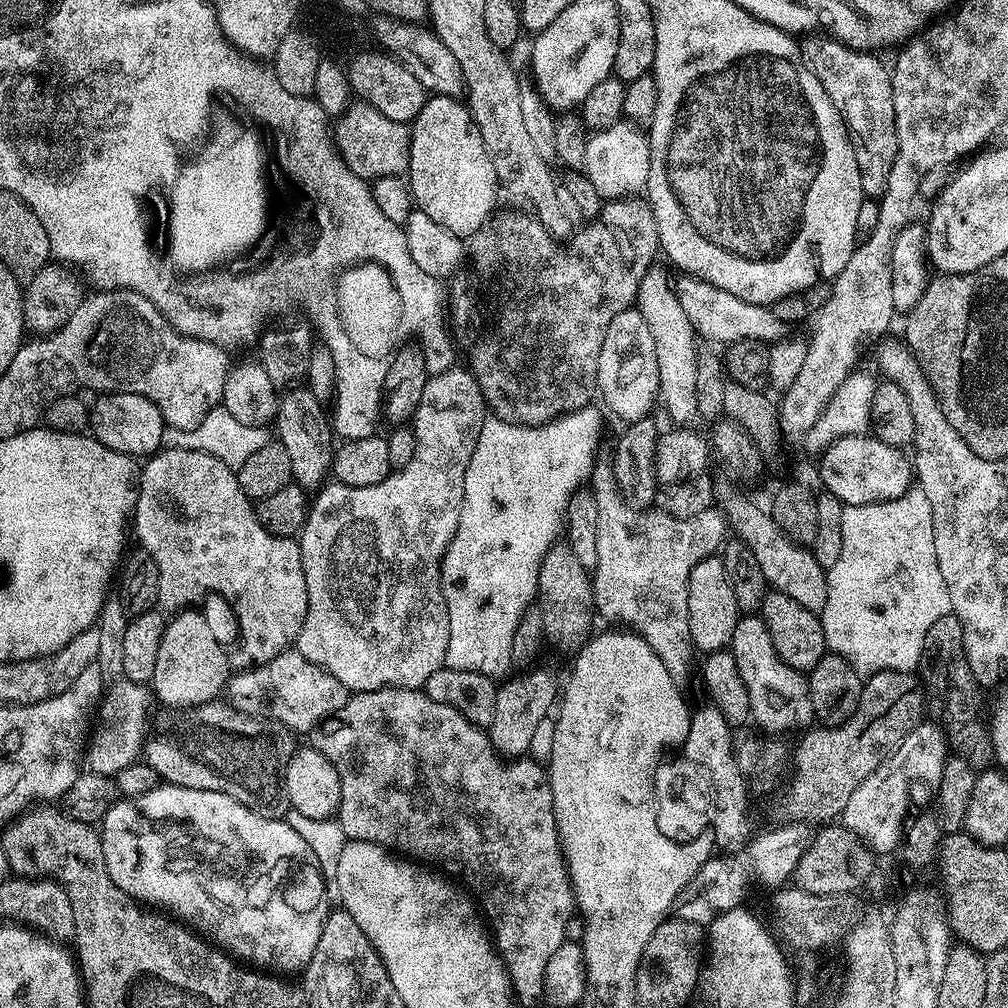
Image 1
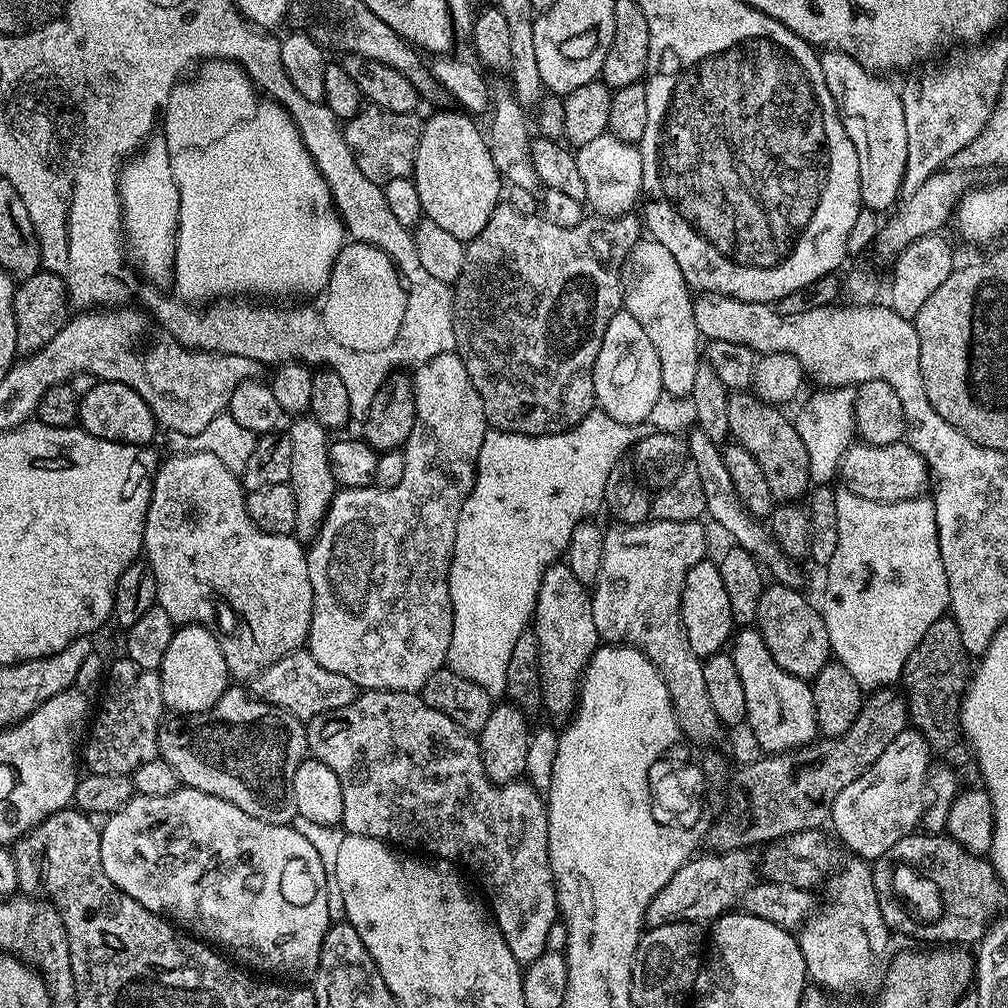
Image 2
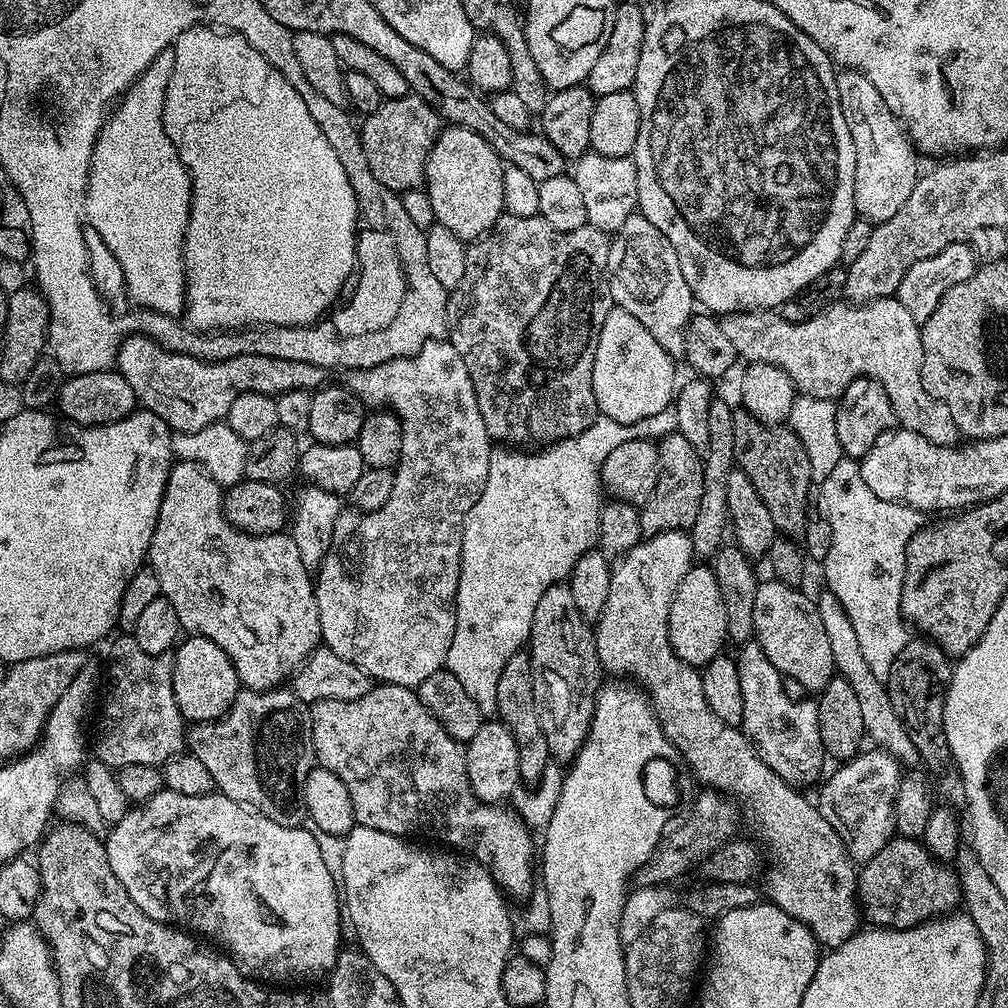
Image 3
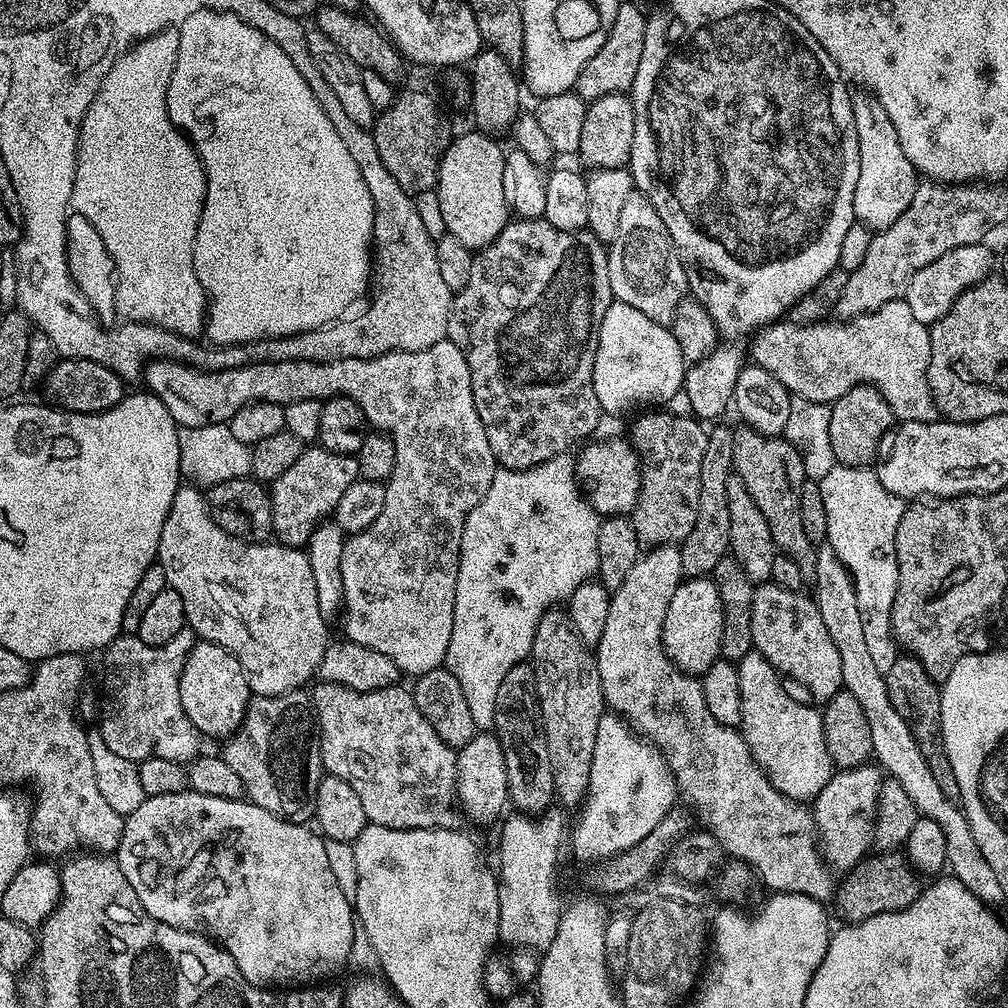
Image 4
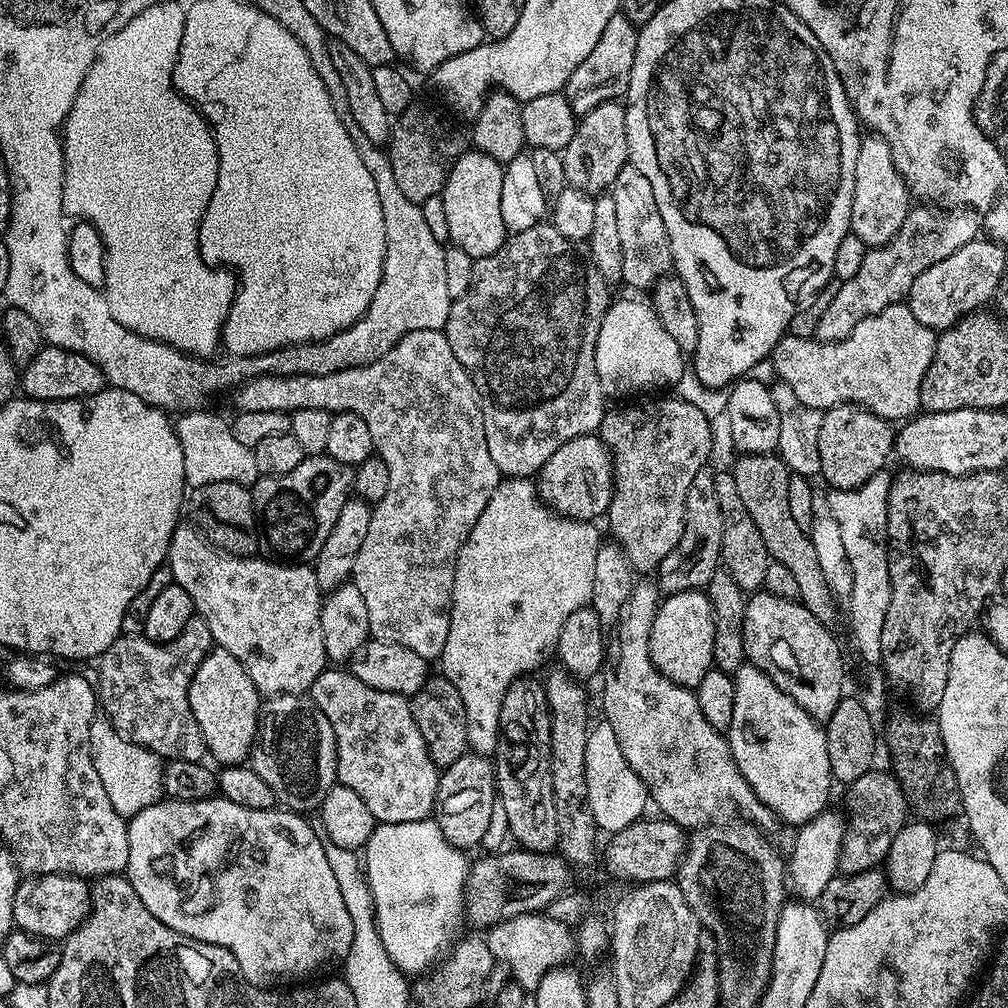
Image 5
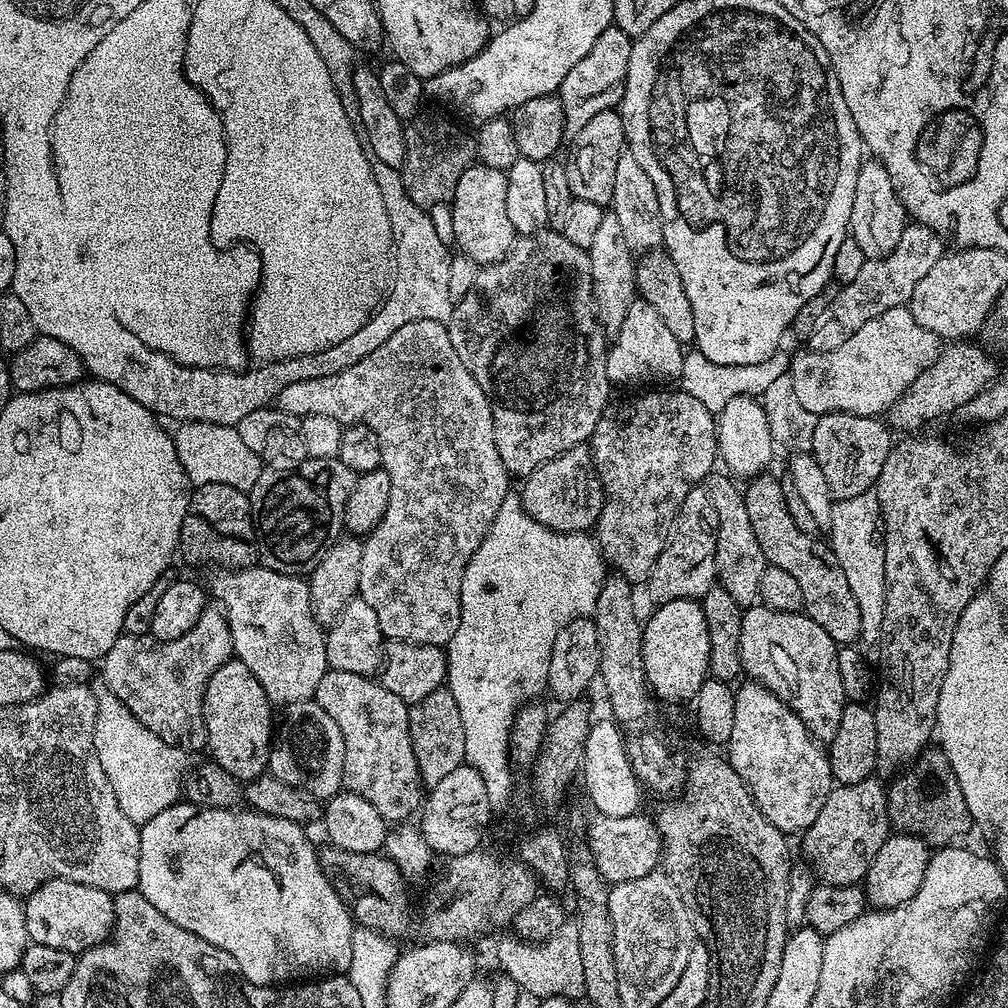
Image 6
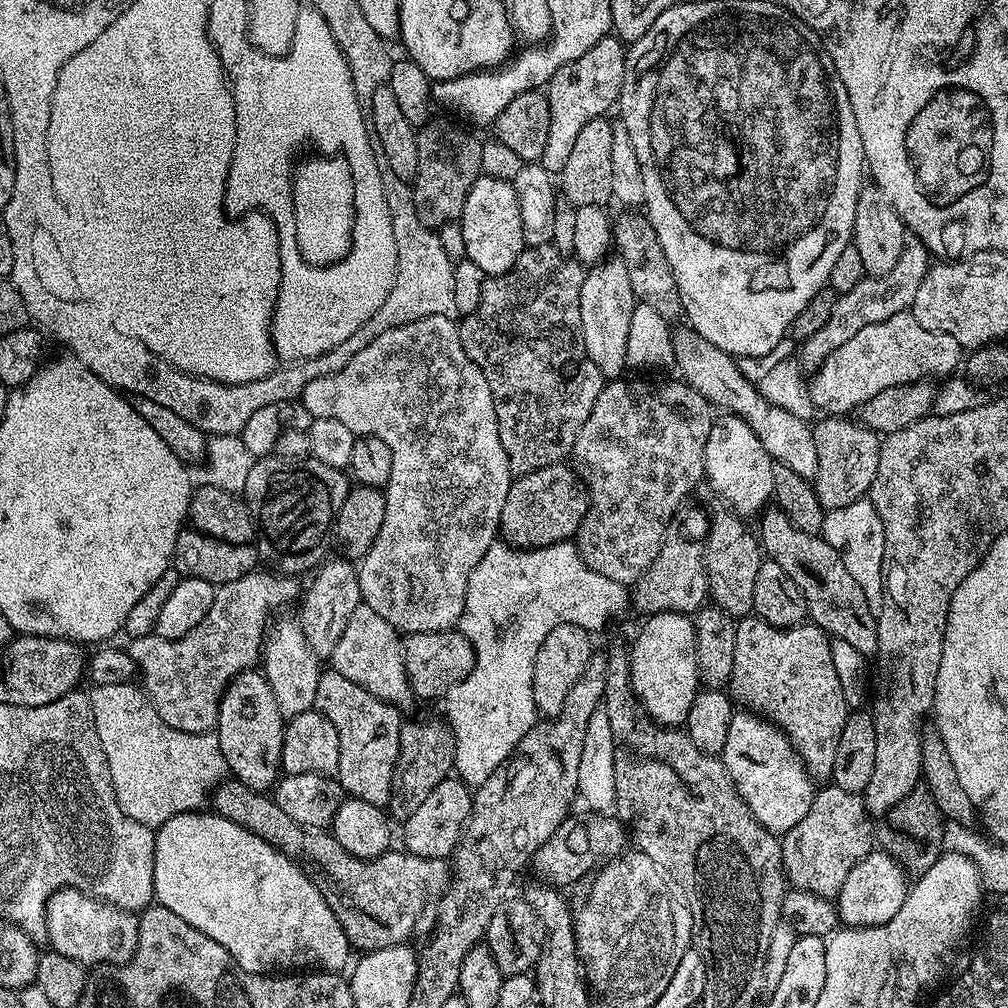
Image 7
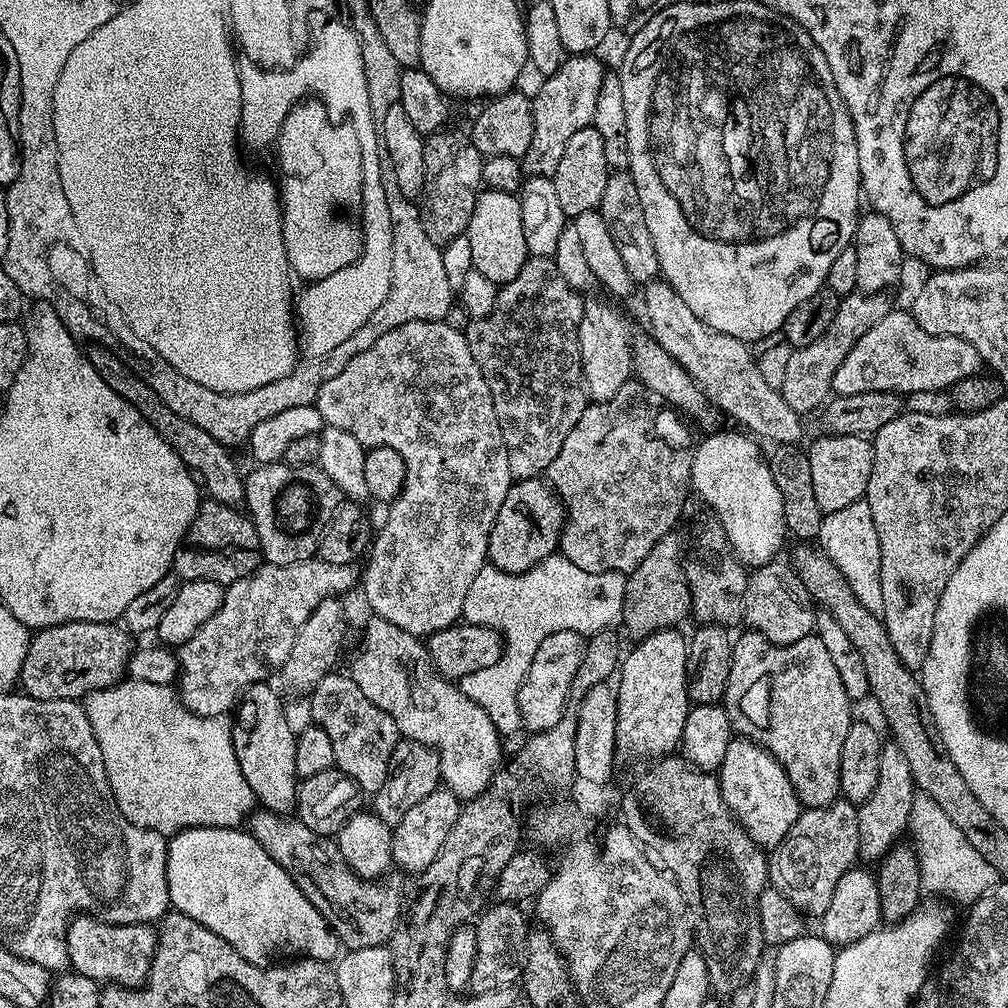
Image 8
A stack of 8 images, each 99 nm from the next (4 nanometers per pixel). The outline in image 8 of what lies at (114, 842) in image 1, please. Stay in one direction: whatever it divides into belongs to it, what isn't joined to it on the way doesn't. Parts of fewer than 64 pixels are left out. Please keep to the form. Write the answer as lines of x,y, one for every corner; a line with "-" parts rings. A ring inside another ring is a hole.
185,828
175,833
168,842
166,858
166,882
168,883
168,902
175,911
194,918
206,930
218,934
246,962
267,965
271,956
276,958
303,958
304,960
337,959
342,945
331,926
318,914
318,910
298,890
296,883
266,854
252,833
240,828

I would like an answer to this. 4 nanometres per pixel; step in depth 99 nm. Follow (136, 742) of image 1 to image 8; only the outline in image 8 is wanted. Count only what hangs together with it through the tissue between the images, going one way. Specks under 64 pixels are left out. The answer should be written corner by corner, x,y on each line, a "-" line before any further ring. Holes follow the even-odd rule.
310,559
297,564
264,562
258,570
254,570
254,574
238,578
238,582
227,585
222,606
218,606
214,618
210,618
210,622
206,622
206,626
202,626
194,638
179,645
178,695
181,704
196,716
223,716
231,713
245,688
267,681
271,672
272,675
279,673
286,658
290,658
290,650
294,650
294,638
298,638
298,630
306,626
306,618
314,614
319,604
323,600
339,597
339,592
350,591
355,584
357,587
356,564
334,566

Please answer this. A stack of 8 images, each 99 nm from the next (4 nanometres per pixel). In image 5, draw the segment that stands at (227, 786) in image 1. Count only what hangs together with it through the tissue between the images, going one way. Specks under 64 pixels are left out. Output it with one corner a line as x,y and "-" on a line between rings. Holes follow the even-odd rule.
304,694
265,699
260,706
250,767
270,786
277,805
297,814
315,813
332,785
337,783
336,739
326,714

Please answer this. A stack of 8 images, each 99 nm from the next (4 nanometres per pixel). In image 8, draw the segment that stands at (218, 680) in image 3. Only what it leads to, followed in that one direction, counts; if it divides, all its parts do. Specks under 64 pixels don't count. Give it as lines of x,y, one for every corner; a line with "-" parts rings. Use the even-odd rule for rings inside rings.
261,682
245,688
234,709
232,741
238,758
238,770
250,786
257,801
267,811
295,813
298,777
294,766
296,733
290,730
284,713
285,701
271,688
271,683

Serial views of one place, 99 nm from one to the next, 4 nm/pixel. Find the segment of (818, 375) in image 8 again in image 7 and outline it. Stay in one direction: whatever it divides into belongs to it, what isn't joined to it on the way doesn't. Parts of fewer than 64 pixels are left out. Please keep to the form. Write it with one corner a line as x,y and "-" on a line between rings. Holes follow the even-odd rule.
908,242
905,243
902,258
898,266
894,266
894,270
889,270
881,276
867,275
862,282
858,282
858,286
854,286
854,290
839,293
830,318
799,345
798,359
804,372
808,374
815,372
822,366
822,362
826,362
826,358
830,358
830,354
834,354
834,350
838,350
838,346
850,342
850,338
854,338
858,330
862,330
865,326
874,326
874,322
886,322
886,318
899,312
909,311
914,297
918,295
918,286
922,286
922,278
926,278
929,267
928,247
919,242

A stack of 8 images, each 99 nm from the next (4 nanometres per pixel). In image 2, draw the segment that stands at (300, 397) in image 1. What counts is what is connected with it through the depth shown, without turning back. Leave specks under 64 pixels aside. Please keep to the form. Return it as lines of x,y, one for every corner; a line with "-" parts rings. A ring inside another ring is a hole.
296,418
286,428
290,438
290,483
294,490
294,502
298,518
294,518
295,537
301,542
315,540
326,518
332,500
338,494
338,485
328,461
329,433
316,420

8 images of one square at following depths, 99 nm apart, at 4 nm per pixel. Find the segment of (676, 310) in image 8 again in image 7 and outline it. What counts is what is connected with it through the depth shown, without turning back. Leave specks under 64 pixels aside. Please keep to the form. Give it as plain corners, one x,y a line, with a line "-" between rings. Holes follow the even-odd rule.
683,326
676,328
672,333
674,342
674,354
676,355
675,367
684,371
683,379
698,394
705,396
717,409
733,416
740,416
747,422
754,434
758,434
758,442
766,446
773,461
778,464
790,466
794,474
798,474
804,480
815,481
818,474
818,449
814,446
813,425
807,420
794,418
792,414
786,414
786,410
778,410
766,398
762,398
759,387
752,384
740,373
737,361
730,354
718,350
710,342
706,342
703,334
696,331
695,327

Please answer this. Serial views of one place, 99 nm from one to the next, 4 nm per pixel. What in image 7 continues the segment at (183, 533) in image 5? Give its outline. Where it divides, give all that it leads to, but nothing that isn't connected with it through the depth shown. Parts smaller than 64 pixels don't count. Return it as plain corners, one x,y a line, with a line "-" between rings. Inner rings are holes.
299,619
278,620
266,633
262,649
262,671
268,679
270,690
274,690
274,698
278,698
278,710
285,718
291,718
315,709
322,660
314,654
314,650
310,650

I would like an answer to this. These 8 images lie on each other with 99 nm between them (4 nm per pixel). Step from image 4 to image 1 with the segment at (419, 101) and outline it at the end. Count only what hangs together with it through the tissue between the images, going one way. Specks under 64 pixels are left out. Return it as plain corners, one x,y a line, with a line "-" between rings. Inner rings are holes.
353,102
335,121
334,143
341,158
354,174
366,181
383,176
398,176
408,171
412,134
407,123
386,118
382,110
363,102

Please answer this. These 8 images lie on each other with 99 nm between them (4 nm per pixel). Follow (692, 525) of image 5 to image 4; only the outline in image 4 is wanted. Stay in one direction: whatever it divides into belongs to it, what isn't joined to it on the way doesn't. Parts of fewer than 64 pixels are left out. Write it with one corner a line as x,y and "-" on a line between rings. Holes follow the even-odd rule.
716,428
708,432
706,451
702,454
702,478
698,494
698,518
694,522
694,530
679,545
680,561
684,576
688,578
704,578
718,566
730,549
730,502
726,494
726,482
734,475
732,459
734,458
733,429

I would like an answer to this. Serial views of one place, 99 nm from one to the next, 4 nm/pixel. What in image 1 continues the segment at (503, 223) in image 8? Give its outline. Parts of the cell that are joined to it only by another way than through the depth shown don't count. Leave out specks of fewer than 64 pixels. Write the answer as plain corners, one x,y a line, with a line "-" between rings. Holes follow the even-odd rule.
429,95
416,119
411,121
410,131
412,145
406,183
412,189
415,207
421,212
430,214
430,218
434,218
438,226
446,226
446,230
450,230
456,236
461,238
472,236
497,207
498,181
486,146
482,142
482,134
468,110
467,103
461,102
455,96

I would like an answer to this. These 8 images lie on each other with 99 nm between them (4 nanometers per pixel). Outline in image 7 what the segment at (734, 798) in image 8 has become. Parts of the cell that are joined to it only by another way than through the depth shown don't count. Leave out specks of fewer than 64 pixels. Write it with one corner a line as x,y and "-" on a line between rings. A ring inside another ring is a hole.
751,710
733,711
722,759
724,768
728,771
728,777
731,778
738,794
744,799
746,806
754,814
754,818
766,830
783,834
794,826
798,826
798,822
802,822
802,818
806,818
806,810
810,810
812,805
814,781
804,769
802,758
789,742
788,735
781,728
776,727
771,720

